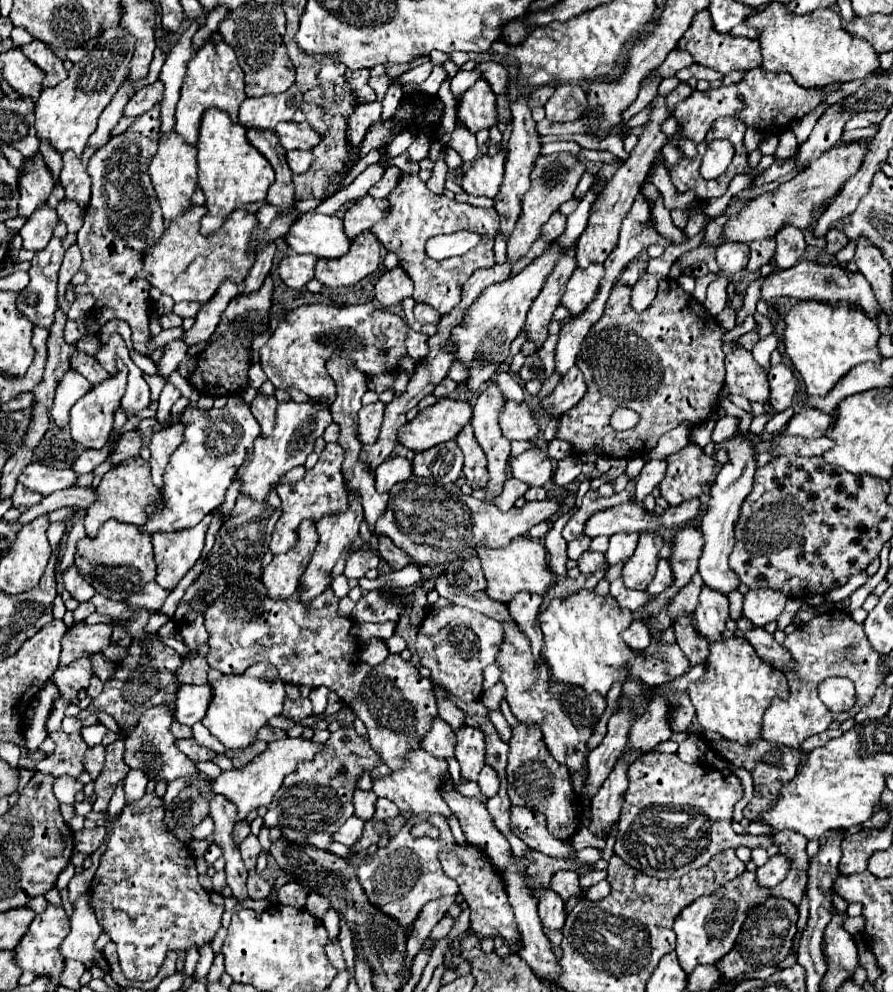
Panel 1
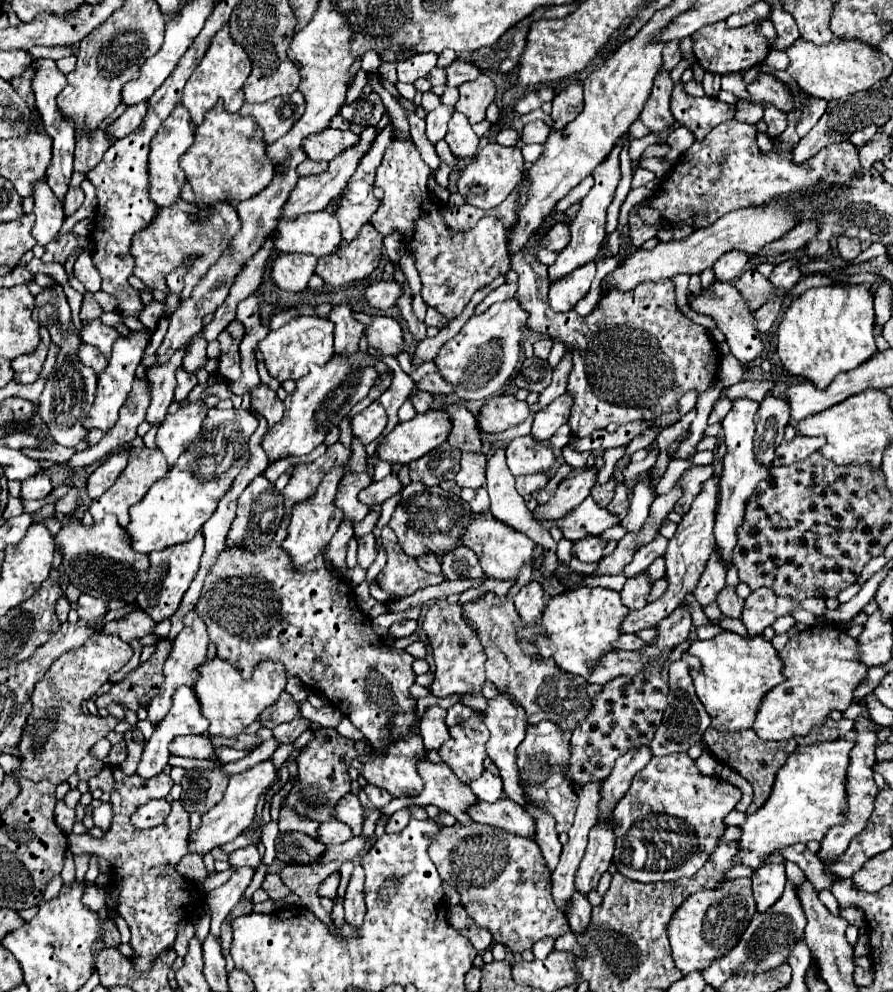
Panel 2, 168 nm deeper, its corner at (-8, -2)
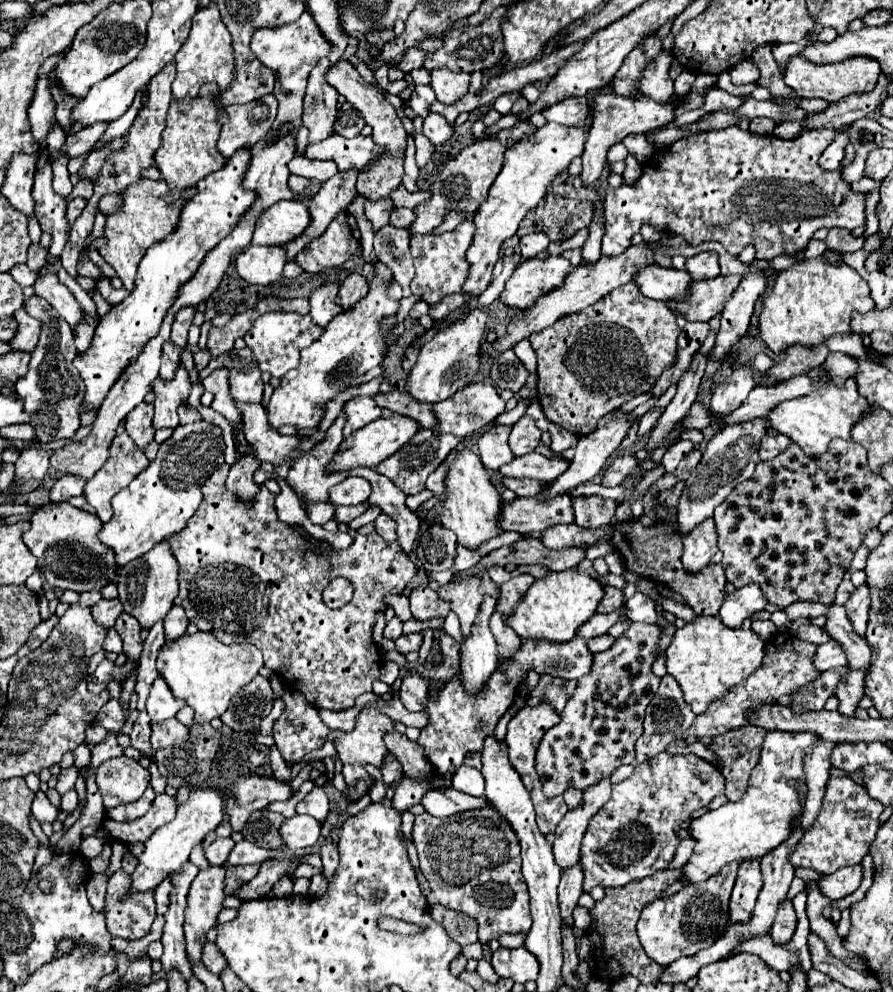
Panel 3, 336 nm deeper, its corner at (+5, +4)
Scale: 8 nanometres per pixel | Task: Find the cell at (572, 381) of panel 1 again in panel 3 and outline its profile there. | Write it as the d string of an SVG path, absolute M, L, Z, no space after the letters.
M523 415L515 425L509 435L509 445L515 455L527 455L535 451L535 447L541 441L541 431L537 429L535 421L529 415Z

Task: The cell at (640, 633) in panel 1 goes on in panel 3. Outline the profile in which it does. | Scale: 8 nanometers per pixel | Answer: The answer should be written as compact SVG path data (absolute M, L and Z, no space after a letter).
M605 633L605 635L601 635L601 637L593 637L593 639L587 641L587 645L589 645L589 649L593 649L593 653L607 651L607 649L611 649L613 643L615 643L615 637L611 637L609 633Z

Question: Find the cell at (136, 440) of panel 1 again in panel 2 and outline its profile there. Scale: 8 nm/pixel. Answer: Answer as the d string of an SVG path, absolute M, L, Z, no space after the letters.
M126 449L110 455L110 459L106 459L96 471L90 473L88 477L88 485L86 485L86 491L88 491L88 497L90 499L96 499L100 497L104 491L108 491L116 477L122 473L122 469L126 467Z

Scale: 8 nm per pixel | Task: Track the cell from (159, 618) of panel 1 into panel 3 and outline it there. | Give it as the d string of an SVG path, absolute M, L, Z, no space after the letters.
M101 599L99 603L93 605L91 613L99 625L103 625L105 629L111 629L115 625L115 621L119 619L119 615L123 613L123 605L119 603L119 599L111 599L111 601Z

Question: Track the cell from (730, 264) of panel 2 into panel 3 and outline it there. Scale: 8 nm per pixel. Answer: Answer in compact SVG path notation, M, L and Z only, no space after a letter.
M703 251L699 255L693 255L693 257L687 259L685 269L691 273L691 277L695 281L713 279L721 271L721 267L719 267L719 255L715 251Z

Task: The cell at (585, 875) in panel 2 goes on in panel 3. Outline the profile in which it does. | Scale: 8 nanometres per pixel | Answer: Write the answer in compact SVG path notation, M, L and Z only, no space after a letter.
M575 863L569 869L561 871L559 907L561 907L563 921L573 923L571 913L577 907L577 899L579 899L581 893L583 893L583 869L581 869L581 863Z

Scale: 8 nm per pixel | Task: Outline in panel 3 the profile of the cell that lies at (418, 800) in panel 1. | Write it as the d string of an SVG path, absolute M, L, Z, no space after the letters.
M363 709L357 717L355 729L341 739L335 739L339 759L351 765L375 765L381 769L387 753L383 737L389 731L393 731L393 721L387 715L375 709Z

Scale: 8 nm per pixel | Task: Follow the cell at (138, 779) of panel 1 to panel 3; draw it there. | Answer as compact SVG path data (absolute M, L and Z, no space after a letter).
M161 677L155 679L149 699L147 699L147 713L149 713L151 721L163 723L165 719L175 717L181 711L181 707L185 707L185 701L175 699L169 685Z

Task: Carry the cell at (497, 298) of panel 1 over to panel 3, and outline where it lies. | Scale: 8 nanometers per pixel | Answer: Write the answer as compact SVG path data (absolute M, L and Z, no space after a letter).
M473 309L463 319L447 325L443 331L439 331L431 341L427 341L417 357L417 363L407 379L407 391L417 401L437 403L459 389L463 389L469 383L475 383L475 377L481 371L481 365L485 363L485 357L481 353L481 343L485 337L489 315L485 309Z

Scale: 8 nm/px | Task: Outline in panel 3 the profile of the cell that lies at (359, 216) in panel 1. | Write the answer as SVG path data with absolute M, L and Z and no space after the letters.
M347 169L339 171L335 177L331 177L321 185L319 193L309 203L313 225L309 225L309 229L301 237L297 237L297 241L285 245L289 259L293 259L299 251L303 251L309 245L309 241L313 241L313 237L315 239L321 237L339 213L347 211L347 207L359 195L355 183L357 183L357 169Z

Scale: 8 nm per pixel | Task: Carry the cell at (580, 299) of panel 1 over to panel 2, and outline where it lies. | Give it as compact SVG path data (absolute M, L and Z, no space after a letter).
M590 261L584 267L578 267L578 271L572 271L570 275L558 279L556 283L550 283L548 287L548 303L552 311L570 311L574 305L586 297L590 291L590 283L594 279L596 265Z

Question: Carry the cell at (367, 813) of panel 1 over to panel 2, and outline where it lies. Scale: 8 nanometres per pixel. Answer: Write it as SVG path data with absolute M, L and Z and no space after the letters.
M346 793L338 801L338 807L334 807L334 819L346 823L352 829L352 835L358 837L362 831L362 807L358 797L352 793Z

